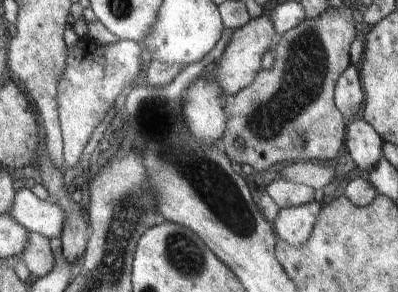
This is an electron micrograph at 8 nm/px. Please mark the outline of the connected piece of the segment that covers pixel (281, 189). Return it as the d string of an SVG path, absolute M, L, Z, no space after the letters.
M284 179L273 181L264 189L279 209L310 203L313 201L313 191L310 186L290 183Z

